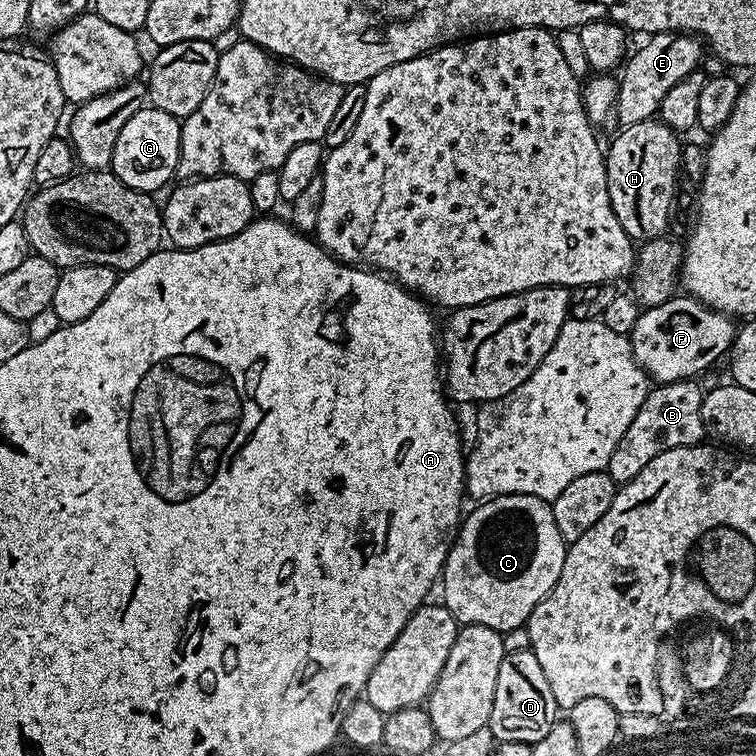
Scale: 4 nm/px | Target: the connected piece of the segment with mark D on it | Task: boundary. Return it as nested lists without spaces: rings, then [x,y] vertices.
[[[532,651],[505,652],[502,666],[498,666],[498,682],[494,685],[494,706],[490,710],[488,728],[500,744],[526,742],[534,745],[550,733],[558,721],[554,690],[546,682],[546,674]]]

